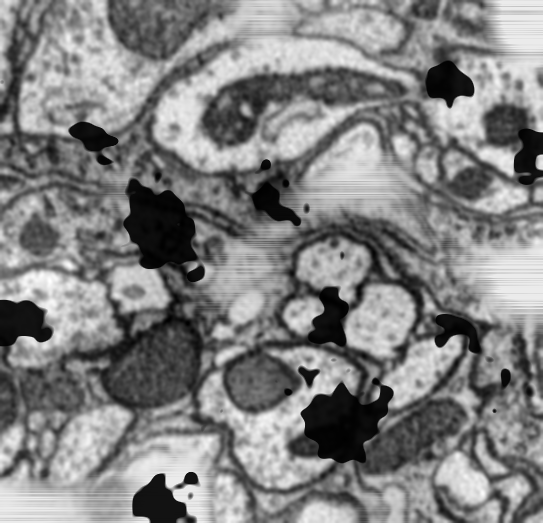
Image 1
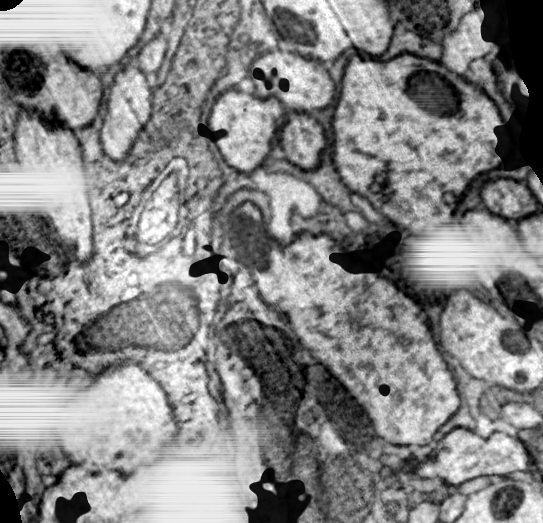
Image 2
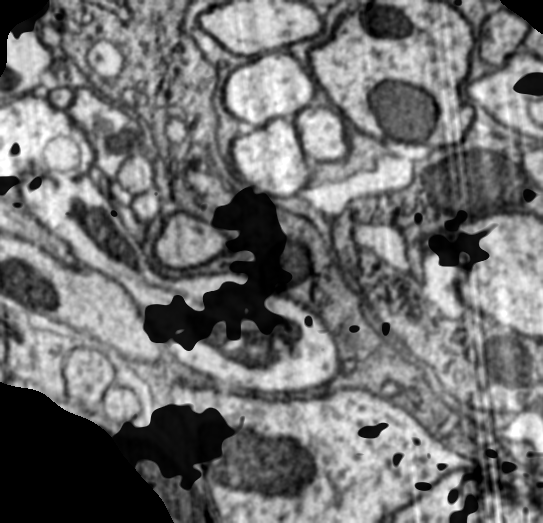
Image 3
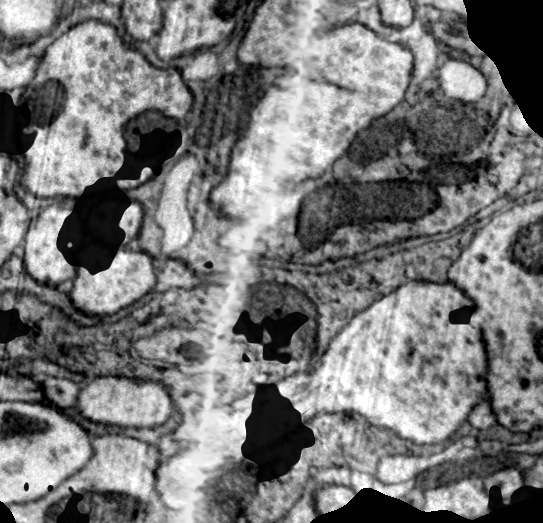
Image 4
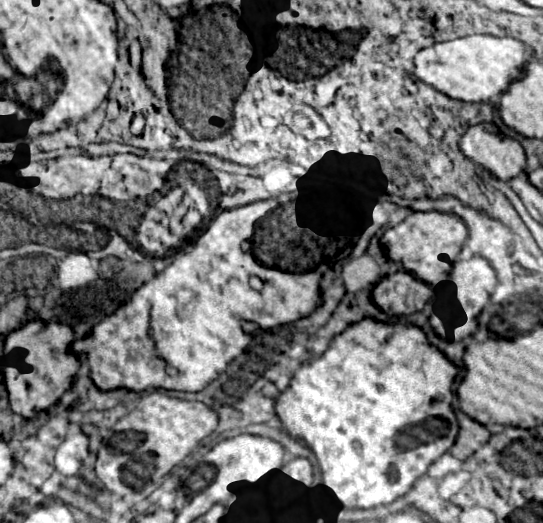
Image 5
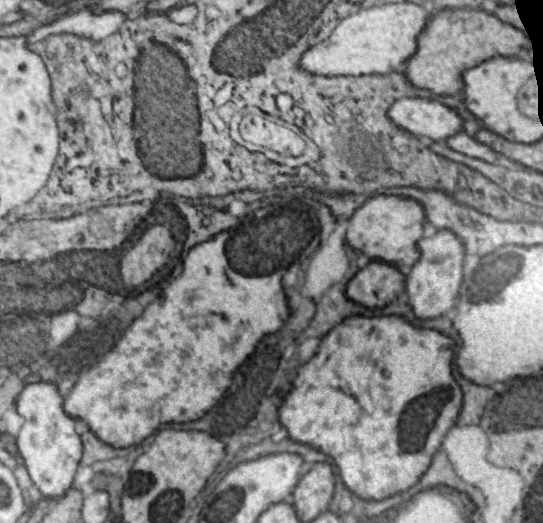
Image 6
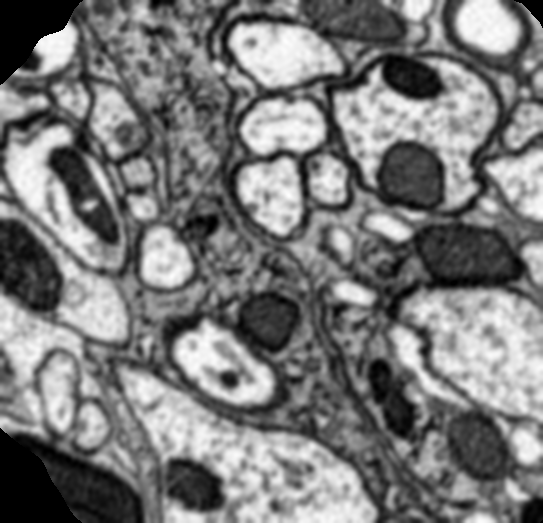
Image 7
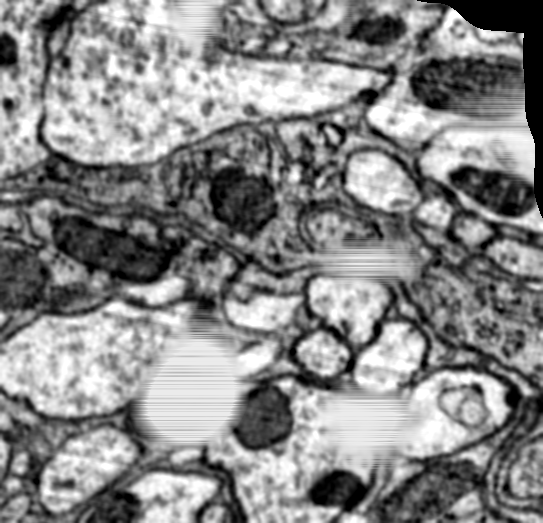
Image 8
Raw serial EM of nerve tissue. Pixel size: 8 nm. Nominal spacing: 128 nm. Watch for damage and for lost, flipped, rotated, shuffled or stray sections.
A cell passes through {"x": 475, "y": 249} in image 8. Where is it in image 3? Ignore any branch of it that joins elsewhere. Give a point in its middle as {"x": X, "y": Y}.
{"x": 135, "y": 175}

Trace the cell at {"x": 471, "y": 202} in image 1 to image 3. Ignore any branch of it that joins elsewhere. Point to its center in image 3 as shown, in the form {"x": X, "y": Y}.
{"x": 115, "y": 135}

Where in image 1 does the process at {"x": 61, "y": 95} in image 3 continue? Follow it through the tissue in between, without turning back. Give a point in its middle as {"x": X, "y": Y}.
{"x": 542, "y": 193}

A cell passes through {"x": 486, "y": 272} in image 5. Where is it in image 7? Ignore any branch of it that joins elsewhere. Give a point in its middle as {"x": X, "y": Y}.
{"x": 297, "y": 126}

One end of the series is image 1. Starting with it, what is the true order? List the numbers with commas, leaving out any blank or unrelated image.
1, 3, 7, 8, 4, 2, 6, 5

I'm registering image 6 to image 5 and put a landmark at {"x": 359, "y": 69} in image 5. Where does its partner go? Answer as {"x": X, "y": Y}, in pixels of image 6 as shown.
{"x": 293, "y": 62}

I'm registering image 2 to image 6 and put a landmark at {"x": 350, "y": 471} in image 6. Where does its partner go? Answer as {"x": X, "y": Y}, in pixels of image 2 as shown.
{"x": 474, "y": 154}

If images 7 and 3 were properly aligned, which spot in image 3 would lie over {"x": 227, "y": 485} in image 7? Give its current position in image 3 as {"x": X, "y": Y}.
{"x": 270, "y": 452}

